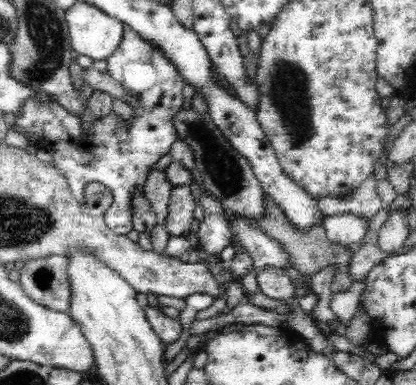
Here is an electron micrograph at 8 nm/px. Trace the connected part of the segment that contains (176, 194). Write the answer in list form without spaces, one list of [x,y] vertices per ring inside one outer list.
[[[189,186],[172,188],[165,227],[173,236],[185,236],[191,228],[197,204]]]

